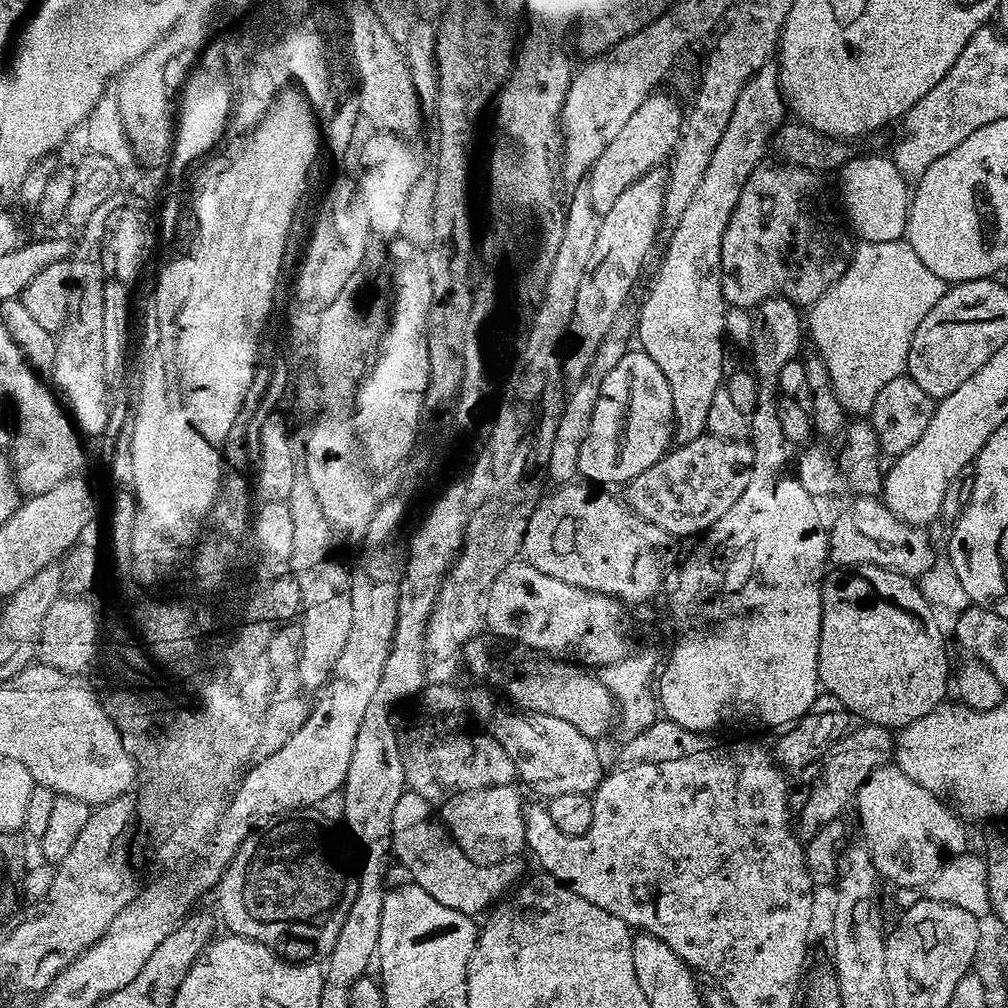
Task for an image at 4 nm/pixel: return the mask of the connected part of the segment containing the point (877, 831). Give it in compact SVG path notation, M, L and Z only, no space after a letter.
M892 762L874 770L874 774L864 780L854 801L854 812L860 815L860 828L864 831L862 840L872 852L876 874L881 881L889 880L890 883L897 884L895 887L900 890L922 890L930 878L934 878L934 874L946 866L946 862L969 851L968 824L951 808L952 813L940 799L937 793L914 782Z

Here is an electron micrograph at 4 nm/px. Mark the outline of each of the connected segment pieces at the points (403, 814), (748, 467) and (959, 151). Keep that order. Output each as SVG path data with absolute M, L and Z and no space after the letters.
M406 790L394 808L392 839L394 854L408 870L411 881L426 890L435 901L471 916L499 903L523 877L517 861L478 865L447 834L443 821L421 795Z
M711 434L673 447L650 470L626 485L626 503L648 524L658 526L673 538L707 533L747 490L753 474L751 443L723 440Z
M962 138L962 142L958 142L958 146L954 146L954 150L950 150L950 154L942 154L942 158L938 158L938 162L931 164L924 175L919 179L920 189L916 188L914 199L911 201L911 231L916 231L916 240L914 239L914 247L918 258L922 258L922 262L926 262L926 266L930 270L934 270L934 274L938 274L938 278L942 278L949 285L961 284L964 280L987 280L989 277L985 272L980 272L980 264L988 264L988 248L992 248L992 244L996 244L996 228L1000 228L1000 216L996 216L996 204L992 204L992 192L988 192L988 188L984 188L984 180L972 180L972 140L971 138Z

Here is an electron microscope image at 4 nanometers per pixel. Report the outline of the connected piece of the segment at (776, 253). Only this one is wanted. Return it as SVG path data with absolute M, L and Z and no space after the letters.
M780 162L777 168L768 168L769 166L761 166L756 172L750 176L746 186L740 197L738 198L738 206L734 206L734 214L730 218L730 222L726 226L726 234L722 238L722 266L720 267L720 281L722 282L722 294L724 295L725 305L736 308L748 308L747 310L755 310L762 302L766 302L775 296L784 296L787 300L792 301L797 306L811 306L817 304L826 294L826 290L830 290L839 282L844 274L846 274L849 265L852 262L854 253L854 240L847 232L839 232L838 229L832 228L832 224L828 220L816 220L816 179L817 173L811 168L801 168L787 162Z

